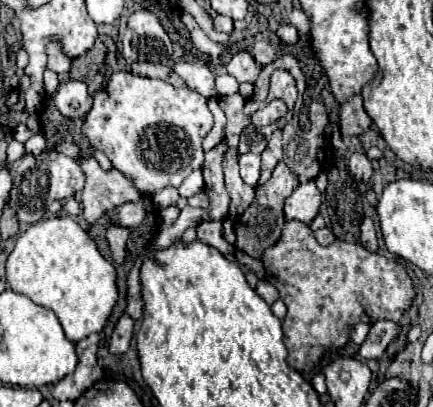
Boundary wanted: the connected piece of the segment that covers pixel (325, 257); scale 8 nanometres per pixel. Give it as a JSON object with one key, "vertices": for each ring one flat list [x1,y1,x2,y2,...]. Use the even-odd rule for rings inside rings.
{"vertices":[[298,220,286,222,280,240,272,248,268,248,268,252,264,252,262,262,266,268,266,280,272,286,276,286,282,302,288,308,288,314,282,320,284,344,288,348,288,364,304,374,308,374,324,358,326,350,336,346,342,348,350,338,350,330,358,322,366,324,374,324,376,320,398,322,414,298,412,280,394,258,368,252,362,244,348,244,342,240,336,240,334,244,324,248,316,242,312,230]]}

